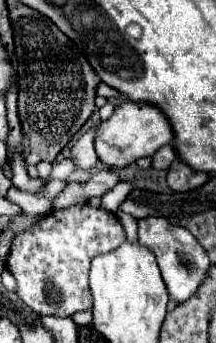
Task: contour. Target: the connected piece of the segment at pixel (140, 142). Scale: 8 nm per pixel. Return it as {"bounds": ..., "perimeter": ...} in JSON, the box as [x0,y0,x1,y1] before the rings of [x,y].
{"bounds":[95,99,175,169],"perimeter":[[[127,99],[115,109],[115,113],[111,115],[109,121],[105,121],[105,123],[101,121],[97,137],[95,137],[95,151],[107,167],[115,169],[115,167],[125,167],[139,157],[153,155],[157,149],[171,143],[173,139],[175,139],[173,127],[171,127],[167,115],[157,105],[135,103],[135,101]]]}

